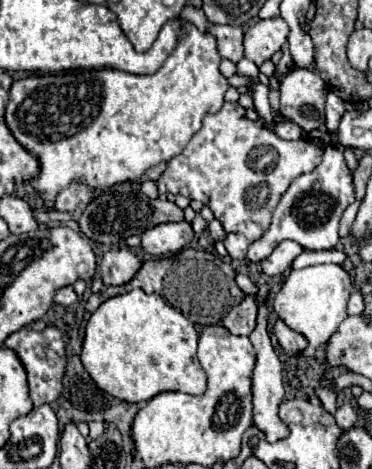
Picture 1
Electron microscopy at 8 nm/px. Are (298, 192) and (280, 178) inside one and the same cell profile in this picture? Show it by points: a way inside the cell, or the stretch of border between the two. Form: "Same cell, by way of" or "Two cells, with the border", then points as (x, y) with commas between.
Two cells, with the border (275, 209), (280, 203), (281, 197), (288, 191), (289, 185), (292, 185), (292, 182), (297, 177), (314, 170)

